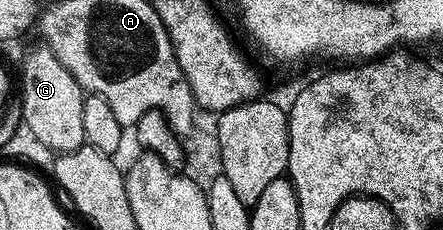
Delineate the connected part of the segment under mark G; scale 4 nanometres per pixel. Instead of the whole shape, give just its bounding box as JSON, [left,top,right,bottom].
[21,44,87,154]

